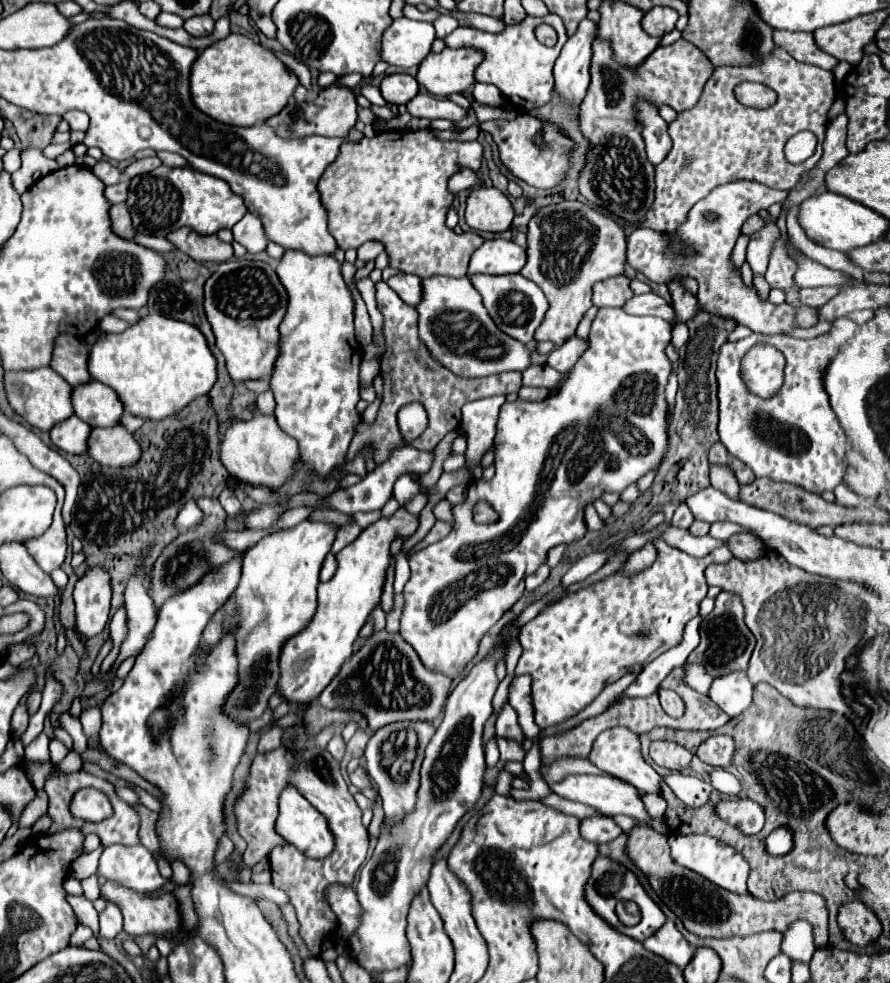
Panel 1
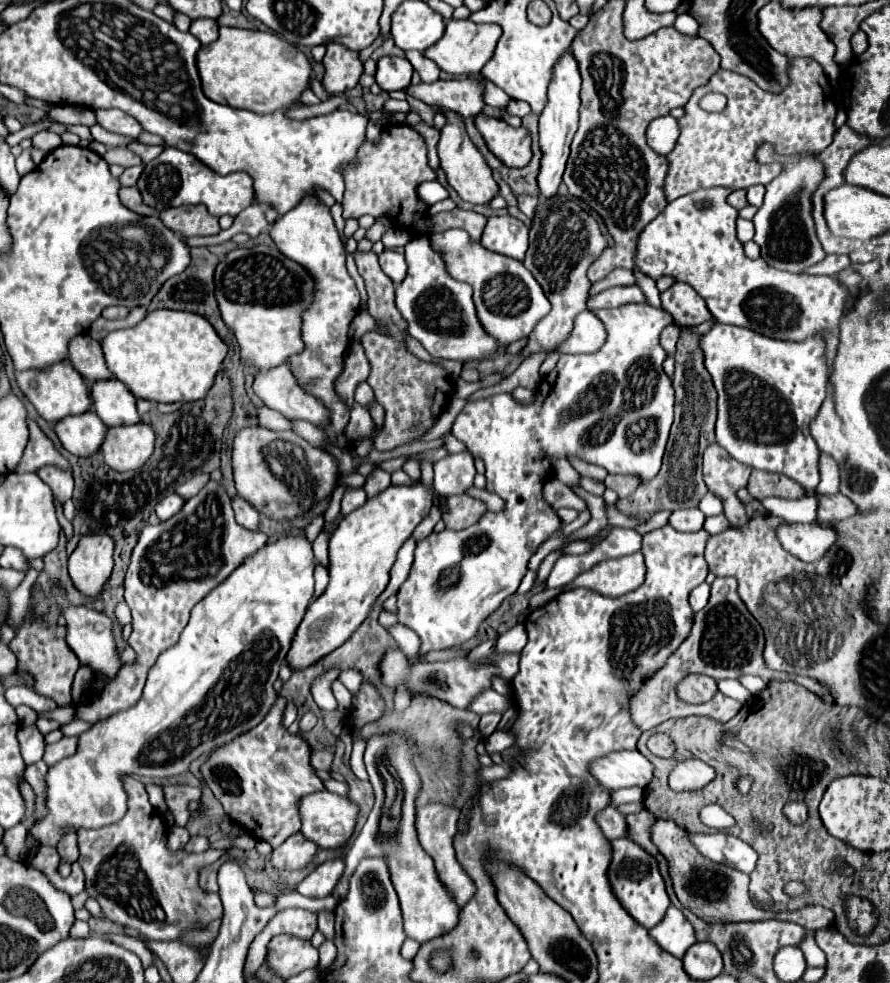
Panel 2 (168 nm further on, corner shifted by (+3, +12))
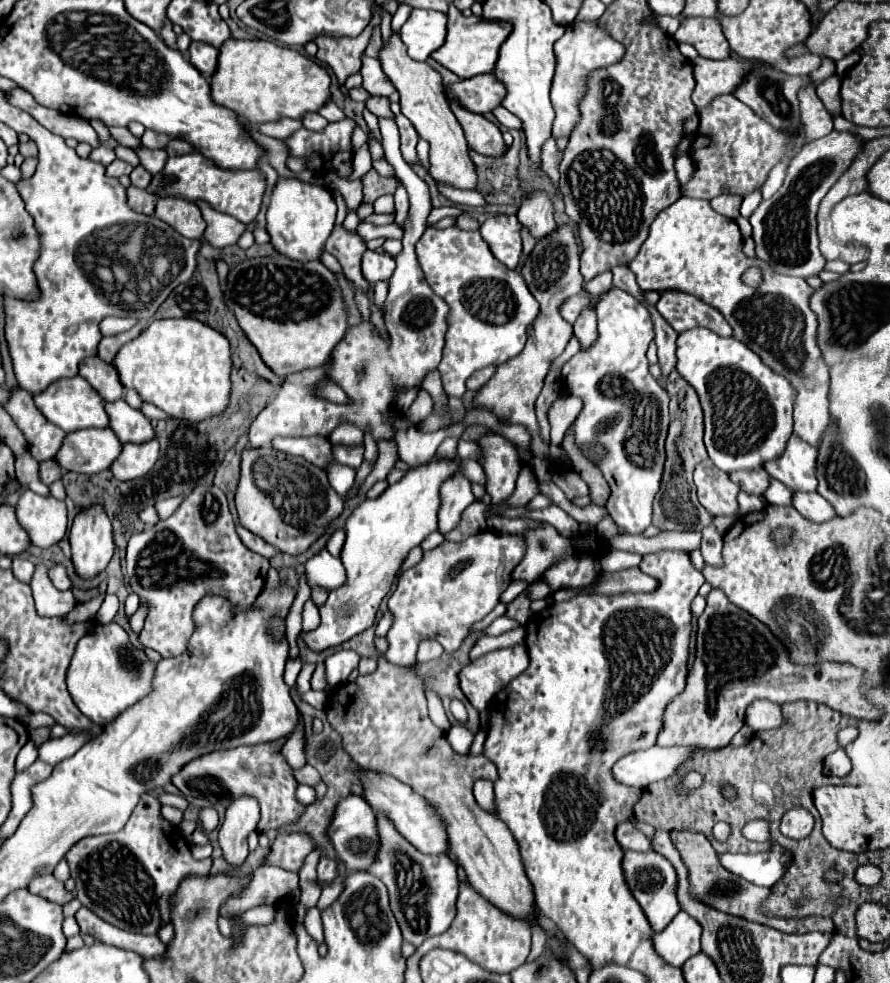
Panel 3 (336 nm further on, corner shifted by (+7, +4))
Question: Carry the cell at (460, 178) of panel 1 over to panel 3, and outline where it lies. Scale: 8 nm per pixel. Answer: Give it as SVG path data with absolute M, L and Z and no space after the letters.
M397 114L395 116L395 124L397 124L399 134L401 134L401 154L403 154L403 158L407 162L411 162L411 164L419 164L417 152L415 152L415 146L417 146L419 136L417 136L413 124L403 114Z

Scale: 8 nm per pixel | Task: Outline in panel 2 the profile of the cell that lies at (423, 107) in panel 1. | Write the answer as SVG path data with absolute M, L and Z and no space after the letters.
M471 78L465 80L437 80L433 84L417 84L409 86L407 94L443 110L457 112L463 118L477 116L483 110L483 94L477 82Z

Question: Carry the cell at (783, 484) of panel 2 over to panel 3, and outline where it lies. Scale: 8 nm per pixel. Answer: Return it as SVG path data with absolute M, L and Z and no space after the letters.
M763 470L731 472L729 480L733 480L741 490L745 490L749 494L757 494L757 496L761 496L767 490L767 484L769 484L769 476Z

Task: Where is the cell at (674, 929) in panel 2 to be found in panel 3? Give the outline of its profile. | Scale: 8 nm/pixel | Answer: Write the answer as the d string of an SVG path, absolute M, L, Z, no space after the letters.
M679 912L669 926L653 936L655 950L671 966L683 966L701 950L701 924L687 912Z

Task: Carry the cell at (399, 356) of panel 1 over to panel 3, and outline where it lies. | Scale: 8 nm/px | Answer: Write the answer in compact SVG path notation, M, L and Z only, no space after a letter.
M335 226L329 240L325 242L325 246L327 246L327 252L331 252L339 260L339 264L343 268L343 274L355 286L359 286L367 292L369 282L361 274L361 256L367 250L367 244L357 234L357 230L349 232L349 230L345 230L345 226Z

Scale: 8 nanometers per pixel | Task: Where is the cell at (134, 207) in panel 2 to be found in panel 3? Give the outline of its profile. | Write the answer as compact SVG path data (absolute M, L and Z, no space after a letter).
M131 186L131 188L127 188L127 198L129 198L129 206L131 206L135 212L141 212L141 214L153 214L157 196L153 196L151 192Z

